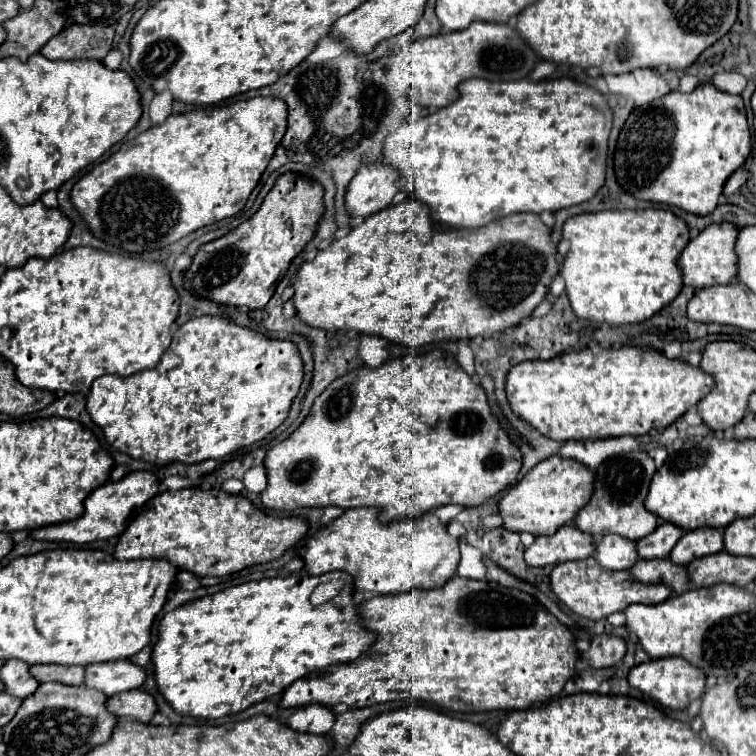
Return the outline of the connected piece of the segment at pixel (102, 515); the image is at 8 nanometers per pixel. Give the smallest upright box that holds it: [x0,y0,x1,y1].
[30,471,160,545]

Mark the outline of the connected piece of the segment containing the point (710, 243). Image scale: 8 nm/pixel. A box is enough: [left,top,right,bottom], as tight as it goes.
[680,223,740,289]

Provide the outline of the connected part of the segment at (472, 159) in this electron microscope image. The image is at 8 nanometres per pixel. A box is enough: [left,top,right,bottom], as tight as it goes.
[382,79,612,229]

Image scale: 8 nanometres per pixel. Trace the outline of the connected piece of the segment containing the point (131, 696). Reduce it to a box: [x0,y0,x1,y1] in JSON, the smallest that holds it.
[108,689,158,723]

